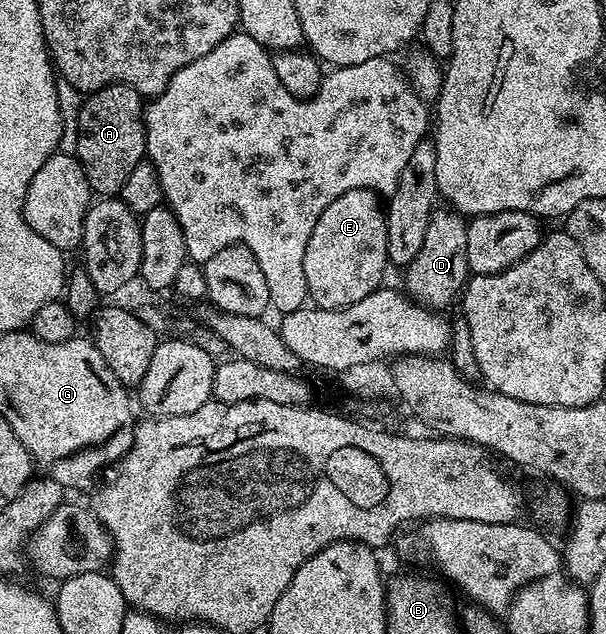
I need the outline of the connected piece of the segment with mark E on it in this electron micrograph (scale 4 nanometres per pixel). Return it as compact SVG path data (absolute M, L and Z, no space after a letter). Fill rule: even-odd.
M350 189L342 193L342 197L334 197L326 209L322 209L322 217L318 217L318 225L314 225L314 233L310 233L310 241L306 245L306 257L302 257L302 273L304 286L308 289L308 299L322 309L342 309L362 301L362 297L370 297L385 282L384 270L389 270L388 250L386 249L386 211L382 206L381 196L370 189Z

